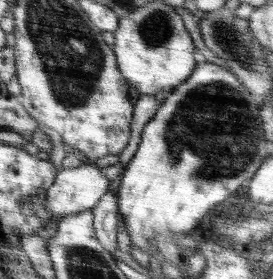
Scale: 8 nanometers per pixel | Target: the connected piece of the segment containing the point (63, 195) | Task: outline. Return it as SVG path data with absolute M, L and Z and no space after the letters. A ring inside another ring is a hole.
M94 162L63 168L47 189L45 208L53 213L53 217L92 210L107 193L110 183Z

